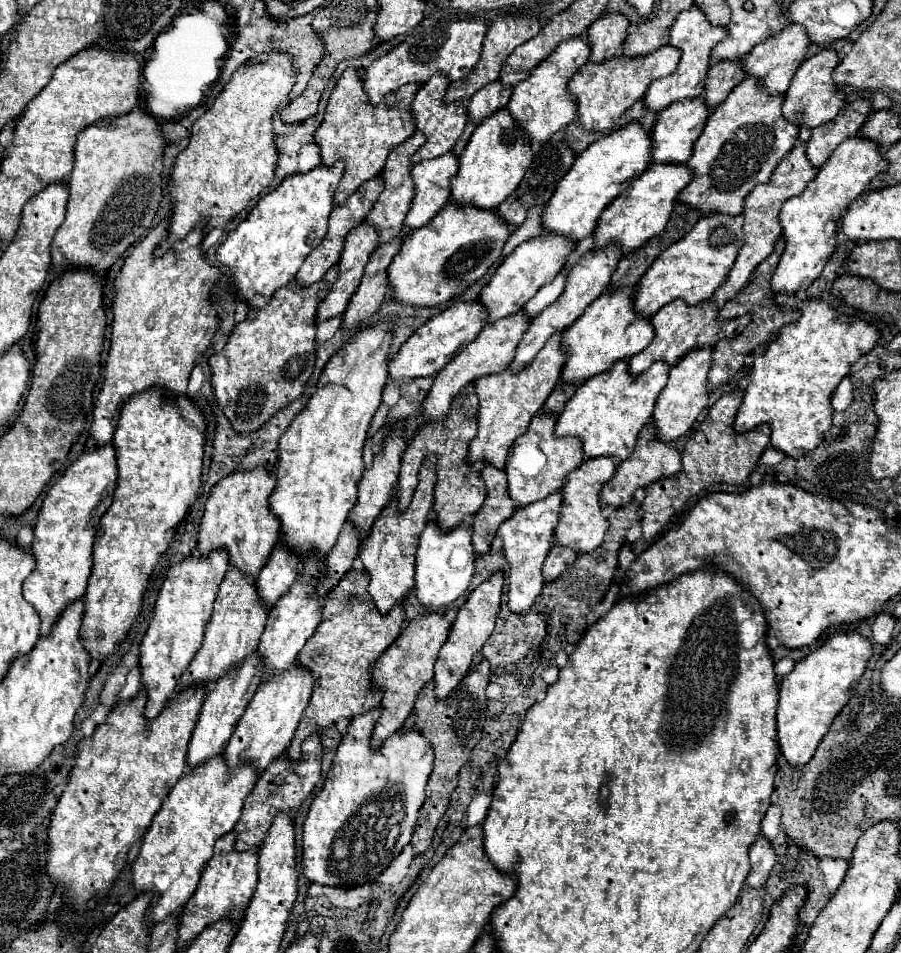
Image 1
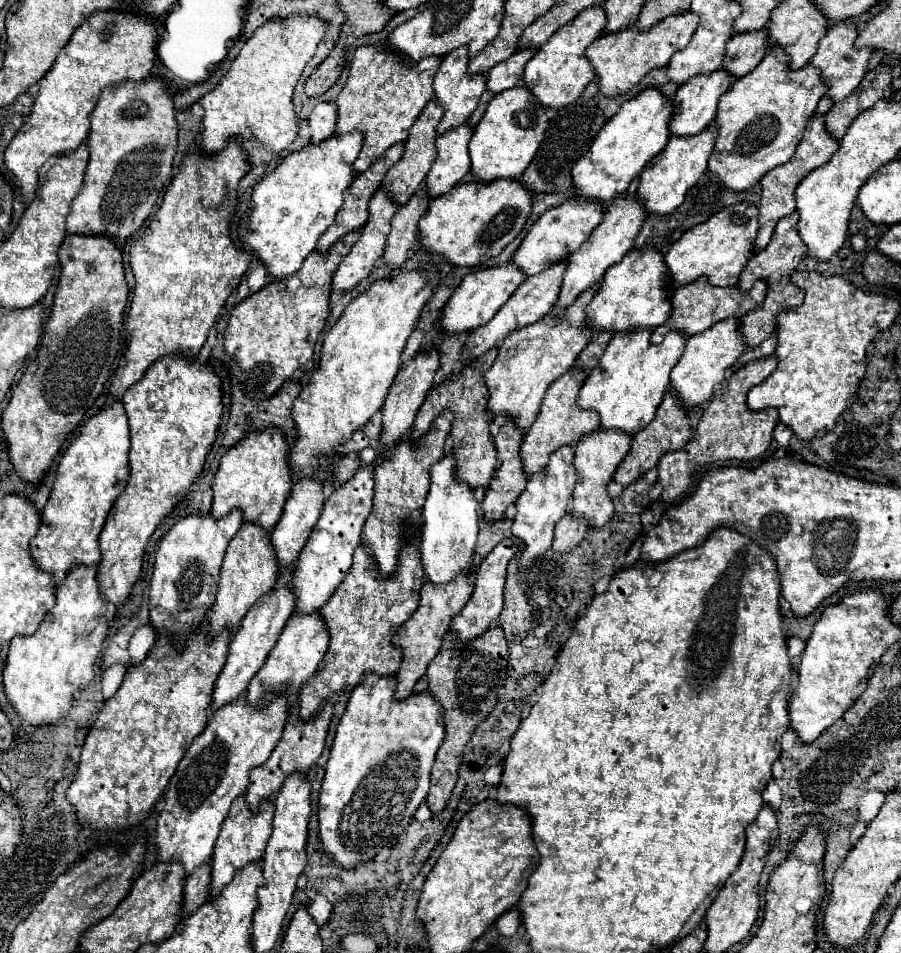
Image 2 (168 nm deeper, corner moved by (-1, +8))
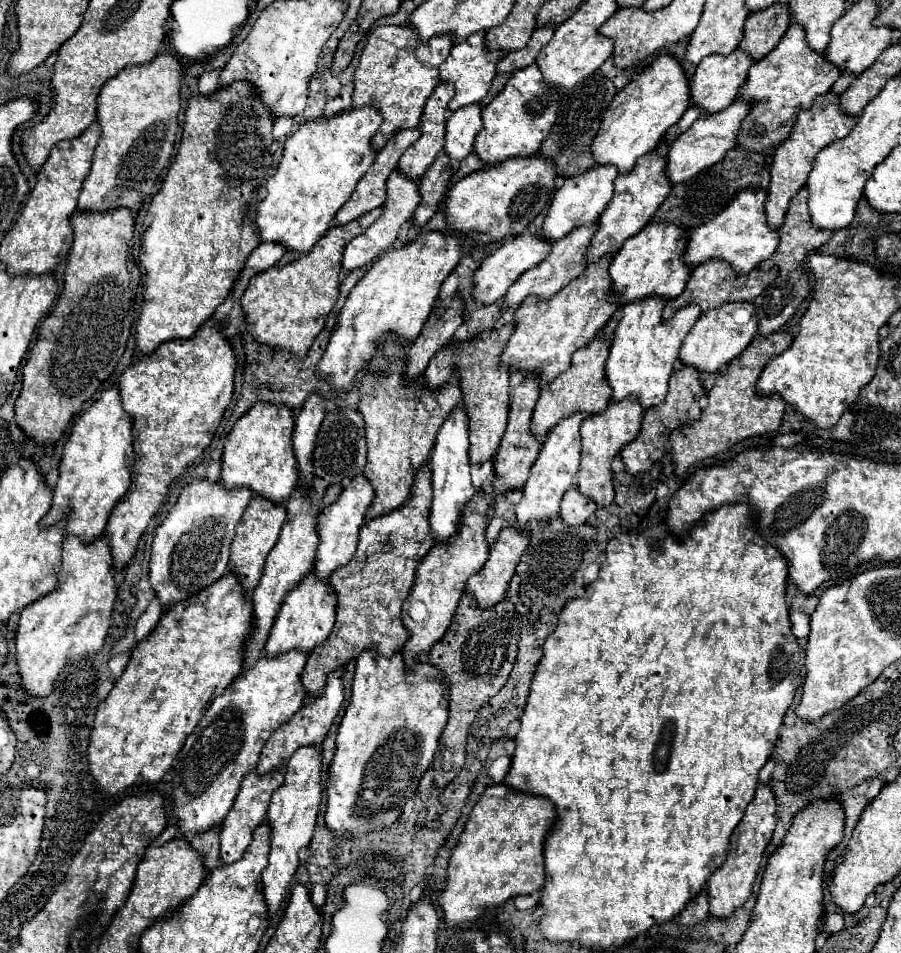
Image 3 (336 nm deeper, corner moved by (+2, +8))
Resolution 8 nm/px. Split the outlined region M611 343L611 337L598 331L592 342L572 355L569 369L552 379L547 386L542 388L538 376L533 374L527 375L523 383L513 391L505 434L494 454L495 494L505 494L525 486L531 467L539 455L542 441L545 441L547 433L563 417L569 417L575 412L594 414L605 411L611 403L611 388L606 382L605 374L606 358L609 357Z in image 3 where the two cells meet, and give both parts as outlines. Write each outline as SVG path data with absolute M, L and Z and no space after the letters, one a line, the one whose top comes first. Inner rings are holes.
M598 331L597 336L585 347L581 347L574 355L567 371L560 373L541 390L539 400L535 404L532 417L532 432L538 441L545 441L547 433L563 419L575 412L587 414L601 413L610 404L611 388L606 382L605 365L609 357L612 340Z
M527 375L521 385L513 391L513 400L510 402L508 423L505 434L501 439L500 445L494 454L494 470L496 478L494 482L494 493L505 494L507 491L522 488L529 478L529 472L541 449L542 442L532 432L532 417L535 404L539 400L542 386L538 382L538 376Z

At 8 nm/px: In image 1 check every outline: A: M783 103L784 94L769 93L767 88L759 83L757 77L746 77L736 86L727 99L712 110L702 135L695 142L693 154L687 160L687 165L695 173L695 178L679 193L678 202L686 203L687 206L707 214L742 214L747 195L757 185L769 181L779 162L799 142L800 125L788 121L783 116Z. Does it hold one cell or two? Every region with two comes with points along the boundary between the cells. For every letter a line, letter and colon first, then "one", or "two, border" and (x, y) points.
A: one

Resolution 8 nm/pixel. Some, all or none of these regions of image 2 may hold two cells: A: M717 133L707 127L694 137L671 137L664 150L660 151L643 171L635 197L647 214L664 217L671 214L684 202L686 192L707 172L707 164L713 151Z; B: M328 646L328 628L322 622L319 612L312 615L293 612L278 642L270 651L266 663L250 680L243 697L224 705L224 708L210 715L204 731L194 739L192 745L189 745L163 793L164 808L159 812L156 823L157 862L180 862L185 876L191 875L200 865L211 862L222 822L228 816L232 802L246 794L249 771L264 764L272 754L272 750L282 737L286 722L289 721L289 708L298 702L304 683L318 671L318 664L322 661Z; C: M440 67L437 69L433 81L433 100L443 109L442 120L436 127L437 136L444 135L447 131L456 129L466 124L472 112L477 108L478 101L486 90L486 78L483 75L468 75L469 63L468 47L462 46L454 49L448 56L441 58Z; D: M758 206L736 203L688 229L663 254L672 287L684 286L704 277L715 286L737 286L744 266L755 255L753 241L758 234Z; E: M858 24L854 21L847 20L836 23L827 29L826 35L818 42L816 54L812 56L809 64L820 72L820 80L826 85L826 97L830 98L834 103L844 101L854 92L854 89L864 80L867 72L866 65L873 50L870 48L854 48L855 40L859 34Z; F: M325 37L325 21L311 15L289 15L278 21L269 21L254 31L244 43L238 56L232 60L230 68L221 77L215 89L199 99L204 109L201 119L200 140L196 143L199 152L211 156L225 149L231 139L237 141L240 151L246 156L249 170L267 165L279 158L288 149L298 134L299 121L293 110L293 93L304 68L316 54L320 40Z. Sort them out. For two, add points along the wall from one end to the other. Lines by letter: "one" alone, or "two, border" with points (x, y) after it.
A: one
B: two, border (244, 695), (245, 699), (254, 707), (263, 707), (278, 697), (282, 697), (289, 707)
C: one
D: one
E: one
F: one

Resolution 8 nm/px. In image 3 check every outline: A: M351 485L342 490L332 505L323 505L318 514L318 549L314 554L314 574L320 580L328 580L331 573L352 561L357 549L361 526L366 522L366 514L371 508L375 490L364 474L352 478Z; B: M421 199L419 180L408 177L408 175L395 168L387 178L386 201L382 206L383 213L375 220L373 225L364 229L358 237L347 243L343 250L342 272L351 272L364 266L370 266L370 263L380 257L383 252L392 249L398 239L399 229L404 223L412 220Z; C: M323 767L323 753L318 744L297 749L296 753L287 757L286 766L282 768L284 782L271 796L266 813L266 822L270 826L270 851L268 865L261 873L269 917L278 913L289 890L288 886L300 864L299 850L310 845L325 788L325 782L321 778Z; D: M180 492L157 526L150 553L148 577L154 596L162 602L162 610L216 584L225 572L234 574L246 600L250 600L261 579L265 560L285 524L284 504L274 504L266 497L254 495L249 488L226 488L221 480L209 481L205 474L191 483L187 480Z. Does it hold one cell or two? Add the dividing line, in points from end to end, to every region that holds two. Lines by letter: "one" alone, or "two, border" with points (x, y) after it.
A: one
B: one
C: one
D: two, border (254, 495), (236, 523), (235, 532), (229, 545), (228, 571)

